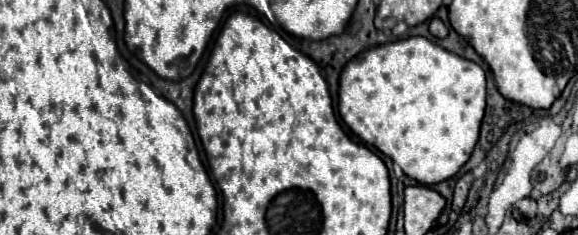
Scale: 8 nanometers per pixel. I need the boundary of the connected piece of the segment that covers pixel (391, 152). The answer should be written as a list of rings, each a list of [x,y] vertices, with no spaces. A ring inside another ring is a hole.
[[[407,37],[395,43],[375,45],[353,57],[339,75],[337,103],[341,119],[355,135],[391,157],[407,177],[435,185],[461,169],[479,139],[485,111],[485,71],[477,63],[445,51],[425,37]]]

